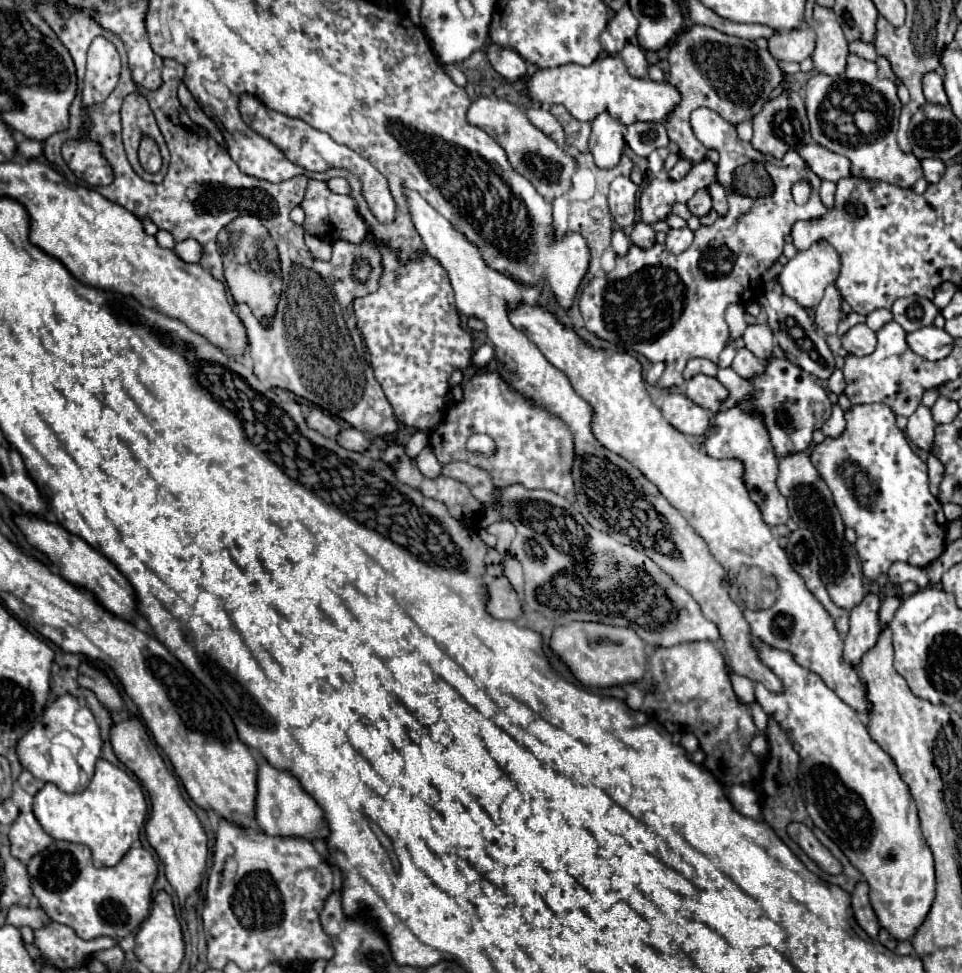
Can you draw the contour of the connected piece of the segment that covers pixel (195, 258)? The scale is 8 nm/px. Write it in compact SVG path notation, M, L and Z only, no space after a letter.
M183 240L183 242L179 242L179 244L175 244L175 254L181 258L181 260L185 260L185 262L189 262L189 264L195 264L195 262L199 262L201 260L201 256L203 256L203 246L197 242L197 240Z

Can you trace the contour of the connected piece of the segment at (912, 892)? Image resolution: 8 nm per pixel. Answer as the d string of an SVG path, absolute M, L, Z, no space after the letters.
M755 640L759 658L767 664L777 678L783 682L783 694L771 694L763 684L755 684L755 700L763 706L767 714L773 714L775 720L789 732L795 748L799 750L799 786L805 800L807 812L811 814L817 828L821 828L839 848L845 852L849 862L867 878L869 898L873 910L879 918L879 924L897 940L911 940L917 928L925 922L931 904L935 900L935 864L929 846L919 828L917 808L907 790L907 784L899 778L891 758L883 748L871 738L869 728L861 722L859 714L845 704L823 678L807 668L801 668L791 654L781 650L771 650L771 646Z

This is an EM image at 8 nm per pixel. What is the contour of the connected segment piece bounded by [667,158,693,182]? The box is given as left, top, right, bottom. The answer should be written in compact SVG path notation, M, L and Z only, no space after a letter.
M679 158L679 162L667 172L667 176L669 176L669 180L681 180L681 178L685 178L685 174L691 170L693 166L693 162L691 160L687 160L687 158Z

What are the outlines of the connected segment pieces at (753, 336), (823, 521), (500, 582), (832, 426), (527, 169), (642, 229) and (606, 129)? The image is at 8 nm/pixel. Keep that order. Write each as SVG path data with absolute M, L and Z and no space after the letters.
M753 324L747 326L745 334L745 348L755 354L759 360L771 360L773 358L773 334L767 324Z
M797 452L797 454L787 454L783 458L779 458L779 476L777 476L777 486L781 490L781 494L787 498L789 504L789 512L791 518L809 518L809 528L813 530L813 534L817 536L819 542L819 566L821 566L821 580L827 586L827 592L831 596L831 600L845 608L851 610L855 608L863 596L865 596L865 588L863 588L863 572L861 572L861 562L857 556L857 550L845 540L843 536L843 522L839 516L839 510L833 504L831 492L827 488L827 484L823 482L823 478L819 476L819 472L815 470L815 466L809 460L807 452Z
M495 576L487 584L487 612L493 618L517 620L521 616L521 602L505 576Z
M833 404L833 410L831 410L831 416L829 420L823 424L823 434L825 436L839 436L845 428L845 418L843 418L843 410L839 404Z
M479 98L467 110L467 120L473 126L479 126L481 130L485 130L505 150L513 170L525 176L547 202L553 202L557 196L571 190L571 178L577 170L575 158L567 154L565 148L557 146L539 128L535 128L529 122L527 114L519 110L515 104L507 100L499 100L499 98Z
M637 222L635 226L633 226L633 232L631 232L631 242L635 244L635 246L643 246L643 248L651 248L653 244L655 244L655 230L649 226L649 224L645 224L645 222Z
M603 112L595 120L591 120L591 128L589 150L595 158L595 164L599 168L613 168L619 162L625 146L621 124L613 116Z

